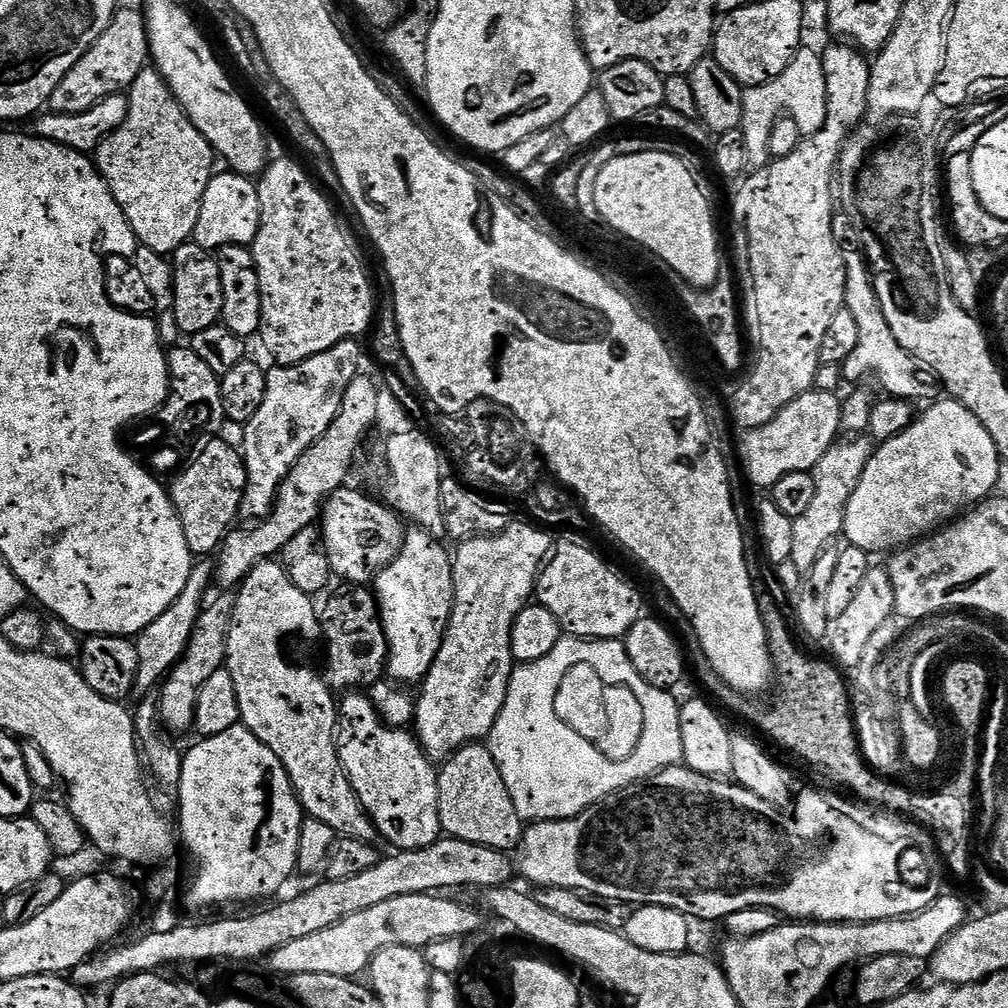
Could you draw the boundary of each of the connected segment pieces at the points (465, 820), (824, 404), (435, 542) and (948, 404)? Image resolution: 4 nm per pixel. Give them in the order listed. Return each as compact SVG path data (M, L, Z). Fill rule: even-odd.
M483 743L459 748L443 761L438 772L438 798L440 827L444 836L453 836L462 842L474 842L478 846L490 846L500 852L515 849L524 839L525 821L521 820L518 810L514 810L514 798L510 798L510 790L506 790L506 782L502 782L502 770L498 770L494 754Z
M815 390L803 392L798 398L794 398L794 402L787 404L777 416L770 418L770 422L766 422L766 426L747 429L743 433L744 441L739 441L738 444L738 455L742 461L742 472L747 483L753 489L756 487L770 490L776 485L778 478L786 478L786 474L811 472L813 468L816 468L818 462L822 462L822 454L826 454L826 450L830 450L841 435L841 403L841 397L835 392L817 392Z
M408 530L404 533L400 551L376 576L374 591L380 607L380 621L388 643L387 675L404 686L423 681L440 649L440 642L452 616L452 561L450 552L443 548L437 537L423 530Z
M954 398L942 400L925 407L928 409L921 416L919 413L905 432L883 441L873 451L846 506L842 536L848 544L870 554L891 553L943 528L997 491L1002 461L990 434L986 434L986 426L982 426L980 419Z

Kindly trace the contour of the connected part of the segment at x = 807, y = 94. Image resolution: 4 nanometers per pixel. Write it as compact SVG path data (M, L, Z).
M808 44L796 52L790 66L778 78L744 91L740 129L746 141L749 173L757 172L768 164L770 131L773 130L774 122L785 114L798 126L801 137L813 136L826 122L826 76L821 53L808 47Z

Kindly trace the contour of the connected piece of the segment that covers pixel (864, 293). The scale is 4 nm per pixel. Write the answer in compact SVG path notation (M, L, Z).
M852 262L848 264L844 307L850 310L850 314L854 314L858 326L858 350L851 358L851 363L856 364L857 370L873 376L880 383L879 391L885 397L909 402L935 401L937 399L935 390L928 388L929 377L925 375L917 361L905 358L904 347L894 338L894 330L890 330L890 322L886 322L886 314L882 314L882 306L878 302L878 294L870 279L870 269L867 263L854 264Z

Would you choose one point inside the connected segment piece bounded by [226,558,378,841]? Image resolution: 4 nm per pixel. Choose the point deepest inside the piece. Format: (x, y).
(286, 704)

